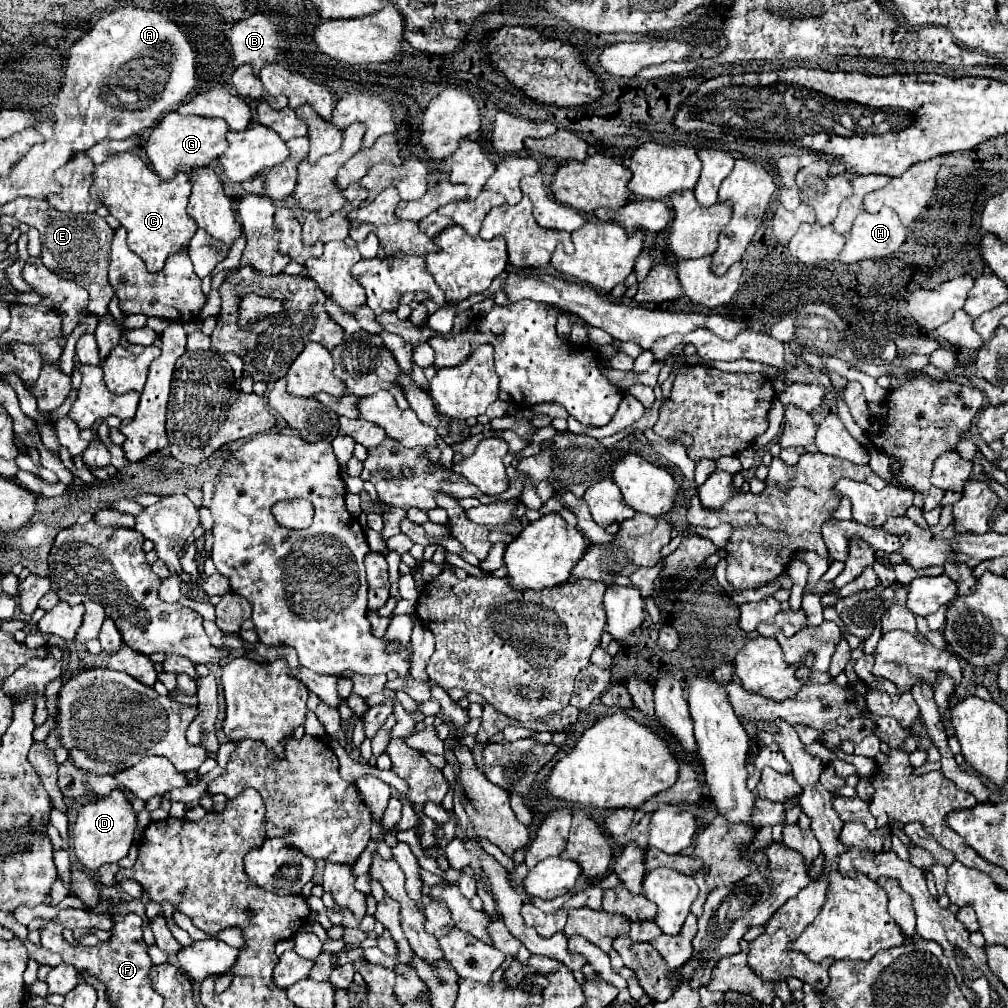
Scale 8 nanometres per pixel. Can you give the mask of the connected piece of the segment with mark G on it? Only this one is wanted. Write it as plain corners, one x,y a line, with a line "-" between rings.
170,111
152,129
144,149
146,149
146,155
148,155
154,171
162,179
172,179
174,173
182,171
182,169
204,167
204,165
210,165
214,159
218,159
228,149
228,139
226,139
228,131
230,131
230,127
224,119
180,115
178,111

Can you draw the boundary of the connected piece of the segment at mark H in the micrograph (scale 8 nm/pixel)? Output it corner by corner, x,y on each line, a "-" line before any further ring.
882,209
878,213
862,211
852,225
852,235
848,233
840,261
856,263
862,259
880,259
892,255
898,251
904,239
906,227
892,209

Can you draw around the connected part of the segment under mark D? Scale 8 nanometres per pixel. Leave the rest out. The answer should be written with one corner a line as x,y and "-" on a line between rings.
116,789
108,797
100,797
96,801
86,803
78,813
74,825
74,855
84,865
86,871
96,871
104,863
116,863
128,855
136,827
138,819
130,799

